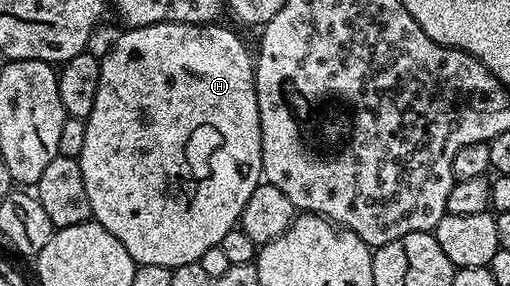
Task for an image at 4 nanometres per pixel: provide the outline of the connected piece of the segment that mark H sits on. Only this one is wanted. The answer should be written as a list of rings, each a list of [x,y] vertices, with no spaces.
[[[163,21],[157,25],[147,25],[146,27],[138,27],[137,29],[125,28],[124,34],[117,39],[112,45],[112,50],[108,54],[103,54],[100,63],[100,74],[98,75],[98,95],[94,95],[94,107],[90,111],[90,115],[84,122],[86,127],[86,140],[82,147],[82,155],[79,157],[80,170],[82,171],[82,183],[86,183],[86,196],[90,199],[90,207],[92,208],[92,217],[102,227],[106,227],[106,231],[110,231],[110,235],[114,235],[114,239],[118,239],[118,243],[122,243],[122,247],[126,247],[126,251],[130,251],[130,255],[136,260],[137,265],[149,265],[150,263],[158,263],[167,269],[177,269],[182,267],[182,263],[194,263],[200,261],[202,255],[220,243],[222,235],[226,235],[226,231],[237,228],[242,211],[246,207],[246,199],[250,199],[250,195],[254,195],[254,191],[262,184],[262,131],[260,130],[260,112],[258,111],[258,99],[256,98],[256,74],[254,72],[253,54],[248,54],[248,49],[231,33],[228,29],[223,29],[220,23],[209,23],[206,25],[187,25],[181,21]]]

